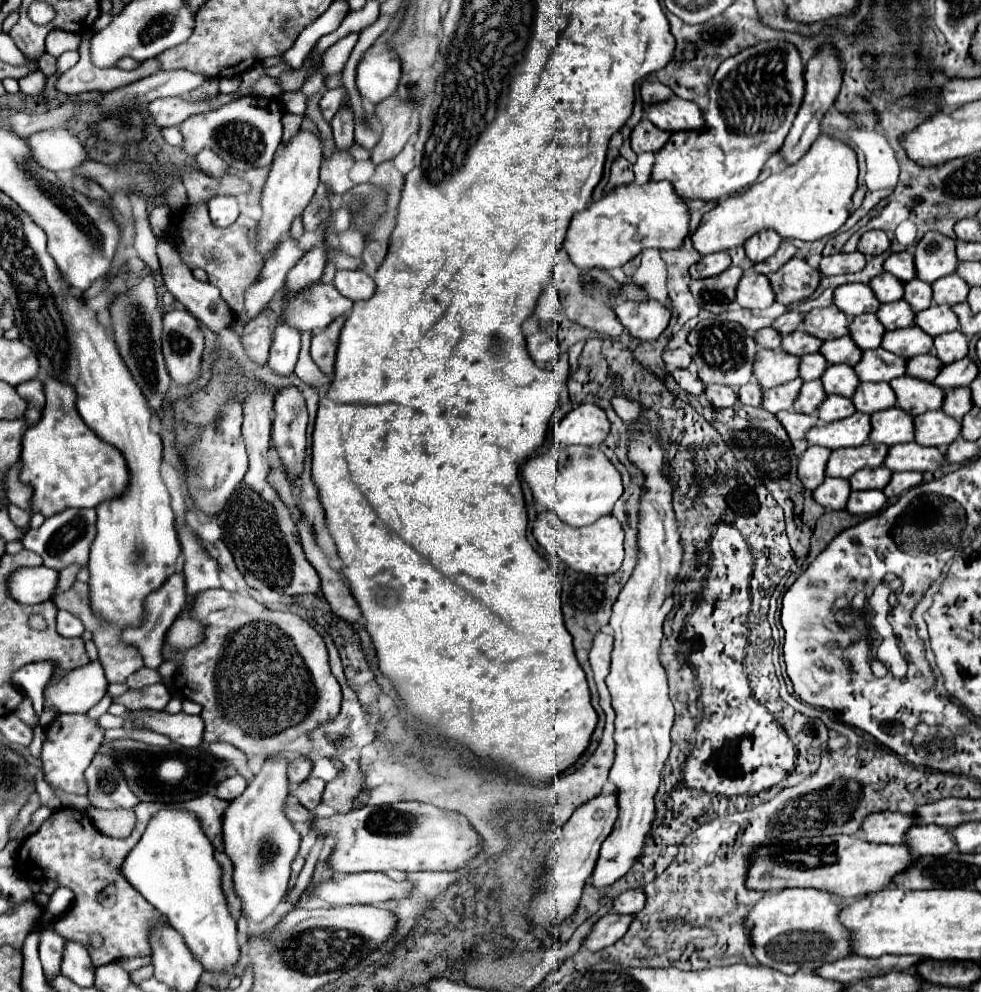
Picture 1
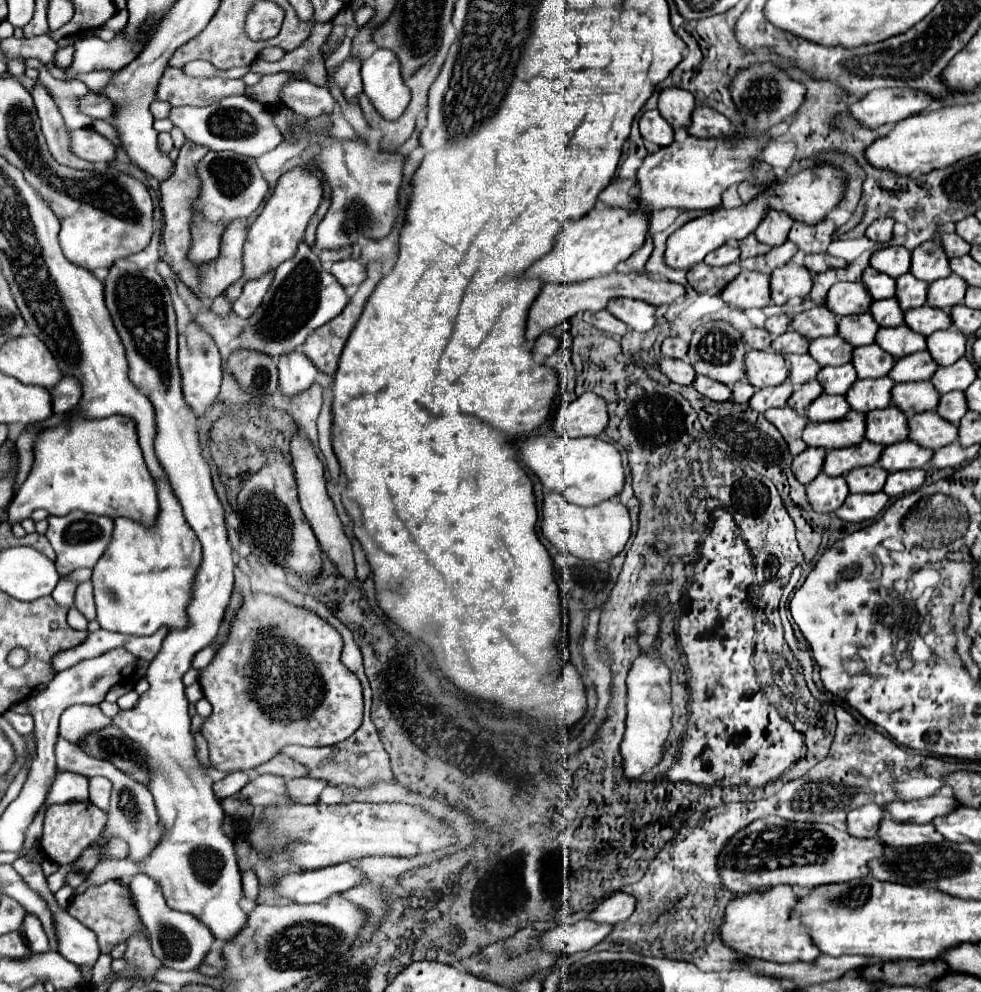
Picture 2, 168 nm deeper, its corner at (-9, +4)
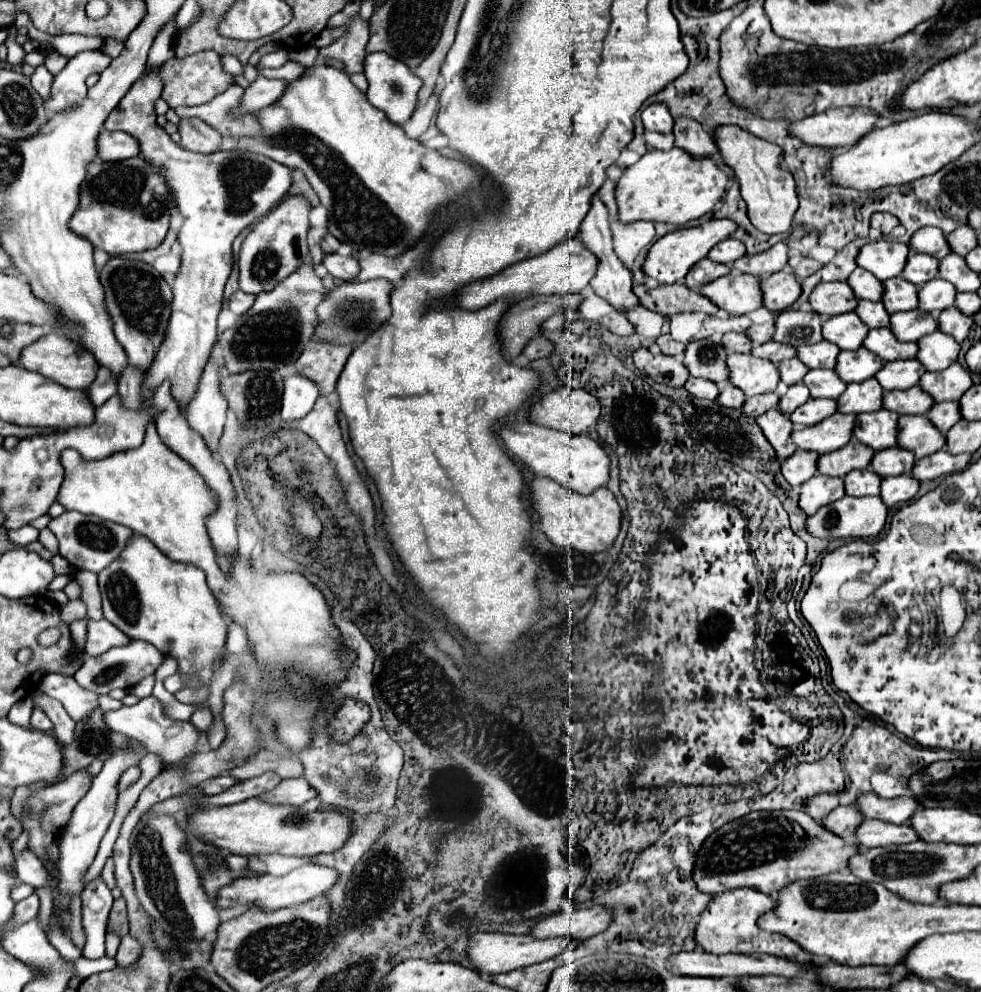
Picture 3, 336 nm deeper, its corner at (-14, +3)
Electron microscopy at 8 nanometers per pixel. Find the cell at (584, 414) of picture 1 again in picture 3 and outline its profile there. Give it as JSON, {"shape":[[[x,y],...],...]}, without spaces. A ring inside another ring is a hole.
{"shape":[[[563,385],[531,407],[531,421],[571,435],[587,433],[601,415],[601,403],[585,389]]]}

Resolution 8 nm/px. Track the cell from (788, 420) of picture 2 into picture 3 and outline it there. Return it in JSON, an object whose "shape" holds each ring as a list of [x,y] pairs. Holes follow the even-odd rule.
{"shape":[[[773,409],[773,411],[759,415],[757,421],[759,421],[767,441],[771,441],[771,445],[779,453],[779,461],[789,459],[797,451],[797,447],[791,441],[787,441],[793,433],[793,421],[785,413],[781,413],[779,409]]]}

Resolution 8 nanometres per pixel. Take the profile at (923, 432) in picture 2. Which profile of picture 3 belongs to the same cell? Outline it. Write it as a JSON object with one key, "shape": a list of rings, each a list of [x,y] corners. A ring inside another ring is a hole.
{"shape":[[[901,415],[897,443],[921,459],[945,449],[947,437],[925,415]]]}

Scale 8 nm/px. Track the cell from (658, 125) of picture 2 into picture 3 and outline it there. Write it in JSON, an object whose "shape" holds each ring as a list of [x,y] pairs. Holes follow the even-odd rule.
{"shape":[[[655,103],[643,111],[643,125],[647,131],[657,131],[657,133],[671,133],[673,131],[673,117],[669,109],[661,103]]]}

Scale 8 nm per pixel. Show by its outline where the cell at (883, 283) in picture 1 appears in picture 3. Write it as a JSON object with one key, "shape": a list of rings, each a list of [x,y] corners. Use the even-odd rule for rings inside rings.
{"shape":[[[857,267],[849,275],[847,283],[851,285],[857,299],[867,299],[867,301],[881,301],[883,299],[883,283],[879,279],[875,279],[875,275],[871,275],[867,269]]]}

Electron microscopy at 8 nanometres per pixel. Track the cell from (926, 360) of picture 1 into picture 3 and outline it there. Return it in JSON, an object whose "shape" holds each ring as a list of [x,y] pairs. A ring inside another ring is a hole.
{"shape":[[[917,359],[891,361],[891,363],[885,363],[885,367],[879,371],[877,381],[883,385],[885,391],[891,391],[891,389],[909,389],[909,387],[919,385],[919,379],[921,379],[921,375],[925,371],[927,369]]]}

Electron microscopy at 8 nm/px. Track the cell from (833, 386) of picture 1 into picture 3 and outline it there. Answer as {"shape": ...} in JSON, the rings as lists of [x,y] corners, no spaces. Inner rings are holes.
{"shape":[[[811,369],[803,383],[809,387],[811,397],[827,397],[827,399],[839,399],[845,391],[847,383],[829,369]]]}

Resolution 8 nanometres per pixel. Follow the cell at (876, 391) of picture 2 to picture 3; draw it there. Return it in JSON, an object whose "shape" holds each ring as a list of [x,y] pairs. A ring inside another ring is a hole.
{"shape":[[[867,379],[863,383],[849,383],[843,397],[839,397],[841,413],[865,413],[879,411],[883,407],[883,387],[877,379]]]}

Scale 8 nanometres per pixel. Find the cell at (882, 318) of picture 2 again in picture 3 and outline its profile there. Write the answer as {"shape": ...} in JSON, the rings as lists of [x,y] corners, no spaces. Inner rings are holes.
{"shape":[[[859,301],[855,313],[861,317],[865,325],[873,327],[889,327],[889,313],[885,311],[883,303],[873,303],[873,301]]]}

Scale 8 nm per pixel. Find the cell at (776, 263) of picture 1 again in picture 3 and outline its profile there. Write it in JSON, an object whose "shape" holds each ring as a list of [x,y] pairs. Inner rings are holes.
{"shape":[[[777,243],[771,249],[757,253],[757,255],[745,255],[739,261],[733,263],[733,267],[741,273],[749,275],[771,275],[787,267],[789,261],[789,245]]]}

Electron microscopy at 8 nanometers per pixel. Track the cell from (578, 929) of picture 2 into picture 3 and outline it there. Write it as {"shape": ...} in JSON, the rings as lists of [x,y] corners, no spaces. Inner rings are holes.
{"shape":[[[475,933],[469,939],[467,945],[467,953],[469,959],[473,961],[473,965],[477,967],[479,973],[489,973],[489,975],[497,975],[497,973],[505,973],[505,971],[513,971],[513,969],[521,969],[527,965],[535,965],[547,959],[553,959],[557,955],[561,955],[565,951],[565,947],[575,949],[581,941],[571,941],[567,937],[549,937],[549,939],[535,939],[533,935],[505,935],[505,933]]]}

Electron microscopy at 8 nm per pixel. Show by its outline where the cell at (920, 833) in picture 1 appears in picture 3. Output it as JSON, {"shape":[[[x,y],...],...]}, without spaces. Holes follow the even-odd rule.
{"shape":[[[863,821],[855,839],[861,847],[889,847],[919,841],[917,831],[911,825],[895,825],[887,821]]]}

